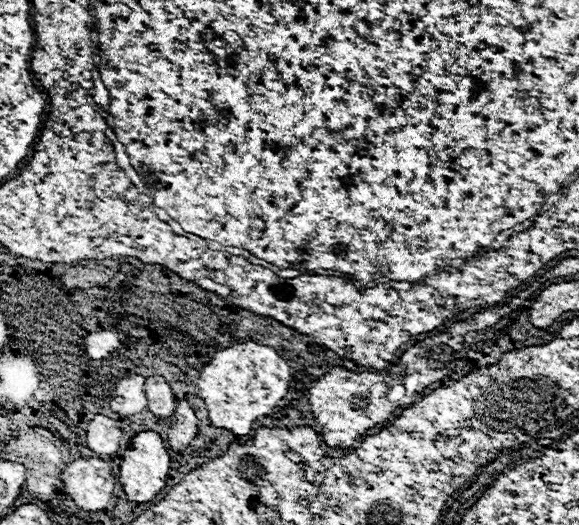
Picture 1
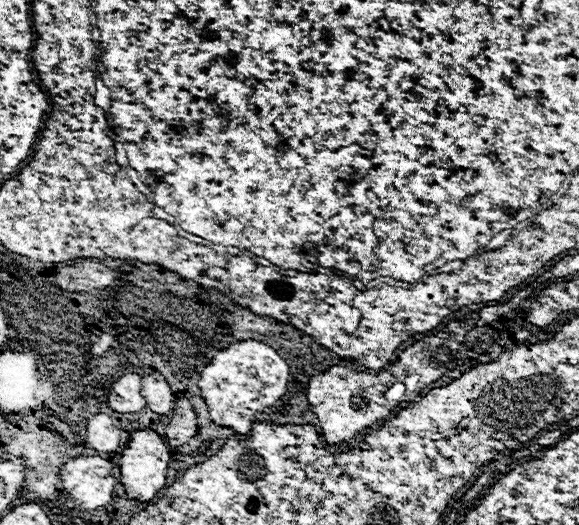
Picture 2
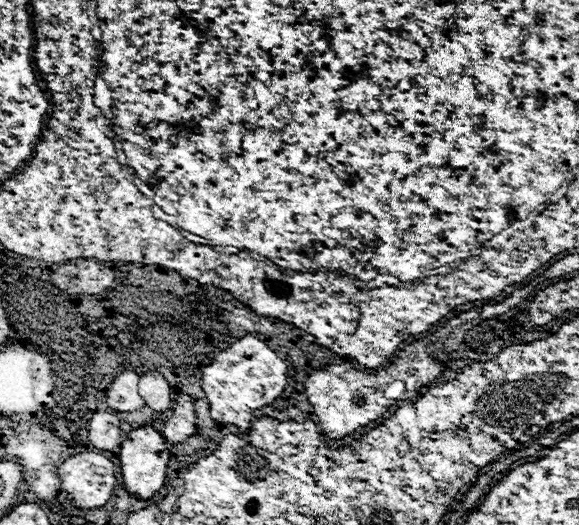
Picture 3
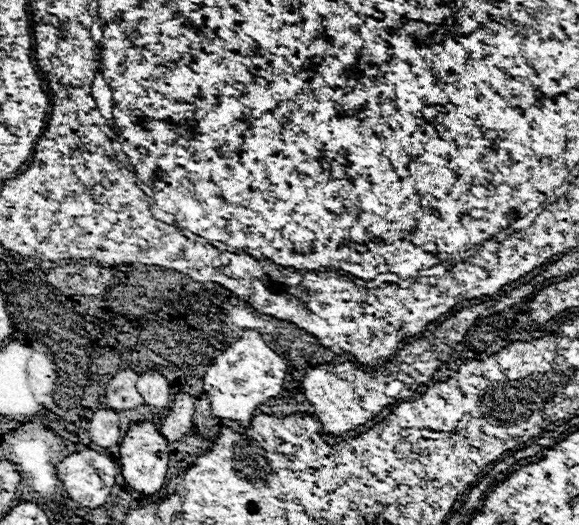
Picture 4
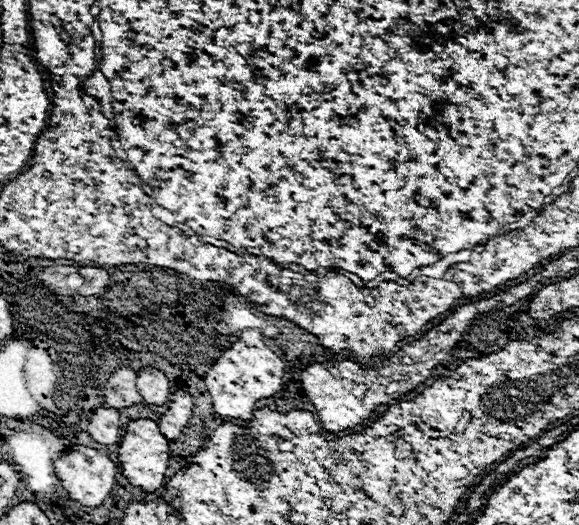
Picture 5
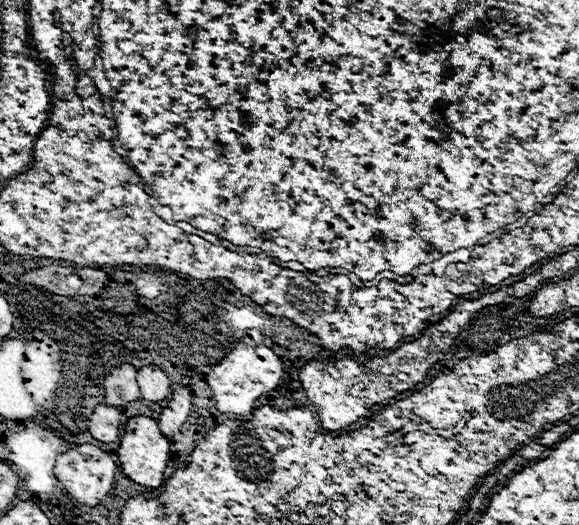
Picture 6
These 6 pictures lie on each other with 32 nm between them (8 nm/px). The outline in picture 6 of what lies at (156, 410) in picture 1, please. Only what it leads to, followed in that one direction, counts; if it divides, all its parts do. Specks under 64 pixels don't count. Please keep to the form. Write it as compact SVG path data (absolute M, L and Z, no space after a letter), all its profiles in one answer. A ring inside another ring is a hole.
M142 366L138 370L138 388L144 400L162 402L172 392L172 382L168 374L156 366Z

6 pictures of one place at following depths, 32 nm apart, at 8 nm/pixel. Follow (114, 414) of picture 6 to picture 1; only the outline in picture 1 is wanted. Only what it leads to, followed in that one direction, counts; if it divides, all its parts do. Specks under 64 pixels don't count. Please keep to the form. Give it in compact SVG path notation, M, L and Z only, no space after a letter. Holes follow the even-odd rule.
M98 414L88 424L86 444L96 456L114 456L120 450L120 436L122 436L122 430L118 422Z

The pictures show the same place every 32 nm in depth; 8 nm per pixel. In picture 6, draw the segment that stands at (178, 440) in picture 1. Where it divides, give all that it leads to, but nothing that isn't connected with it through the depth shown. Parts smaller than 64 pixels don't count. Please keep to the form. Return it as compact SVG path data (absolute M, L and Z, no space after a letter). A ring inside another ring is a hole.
M174 384L168 406L162 410L162 414L158 418L162 434L166 438L176 436L180 432L182 424L188 420L190 410L192 410L192 394L186 388L182 388L180 384Z

